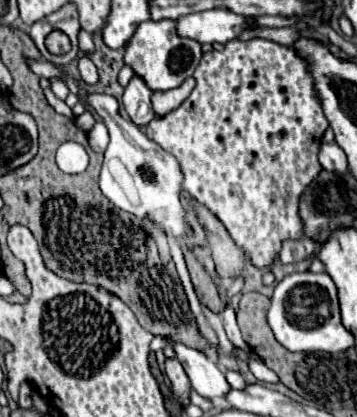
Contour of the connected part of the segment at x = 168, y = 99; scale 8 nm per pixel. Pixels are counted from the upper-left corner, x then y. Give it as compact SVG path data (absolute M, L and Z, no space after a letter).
M188 77L184 80L184 84L176 90L168 90L168 92L154 92L152 96L152 108L158 116L166 116L168 112L176 110L188 96L190 92L196 86L196 80L194 78Z

